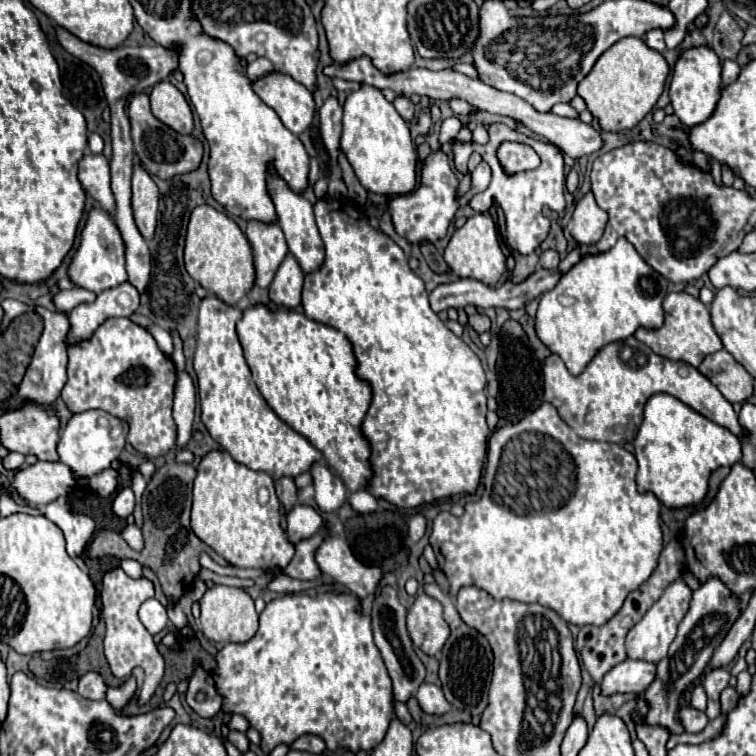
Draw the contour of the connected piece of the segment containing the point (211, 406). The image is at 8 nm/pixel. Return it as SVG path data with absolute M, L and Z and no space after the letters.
M209 295L199 307L199 333L195 349L195 373L201 401L201 419L211 437L239 463L255 471L265 471L271 477L277 471L277 479L283 475L297 477L321 461L321 453L267 405L259 393L249 365L243 357L243 349L235 331L241 319L241 309L223 303L219 297Z

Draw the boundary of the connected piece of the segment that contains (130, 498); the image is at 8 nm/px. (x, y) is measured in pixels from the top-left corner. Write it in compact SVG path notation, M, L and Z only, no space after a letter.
M125 487L117 493L115 501L113 501L113 513L121 519L127 519L135 509L135 495L131 491L131 487Z

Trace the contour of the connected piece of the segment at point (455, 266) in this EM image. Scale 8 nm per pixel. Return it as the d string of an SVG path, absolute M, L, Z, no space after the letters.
M477 213L477 215L469 217L467 223L451 235L443 257L455 275L477 279L485 285L495 285L507 267L505 255L501 251L499 239L497 239L497 229L495 229L495 223L489 213Z

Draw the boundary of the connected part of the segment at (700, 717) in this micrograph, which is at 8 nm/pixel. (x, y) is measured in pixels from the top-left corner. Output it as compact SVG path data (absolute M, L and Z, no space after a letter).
M683 705L683 707L679 709L677 717L679 717L679 723L683 725L683 729L685 729L687 733L699 733L699 731L703 731L705 725L707 725L707 721L709 721L703 711L693 709L691 705Z

